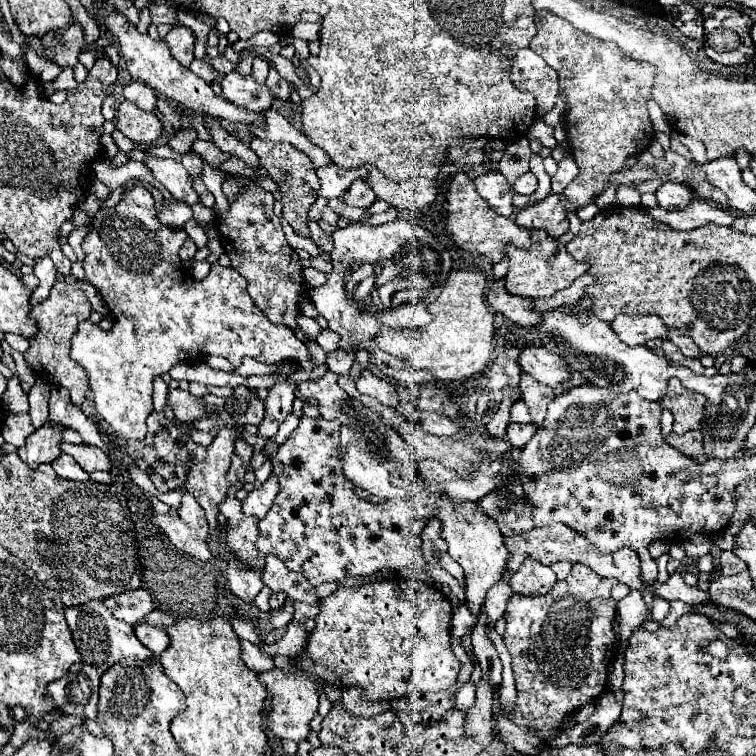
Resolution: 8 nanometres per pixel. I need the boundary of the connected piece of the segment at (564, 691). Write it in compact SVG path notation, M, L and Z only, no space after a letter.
M574 564L572 572L564 582L558 582L546 596L530 598L524 594L514 594L506 608L506 634L504 642L512 656L512 668L516 678L516 706L510 712L510 720L516 726L534 728L538 738L546 742L556 732L562 730L562 720L574 714L580 706L594 702L606 690L608 666L616 656L616 636L612 630L616 618L616 600L612 600L610 590L618 580L602 578L592 568L584 564Z

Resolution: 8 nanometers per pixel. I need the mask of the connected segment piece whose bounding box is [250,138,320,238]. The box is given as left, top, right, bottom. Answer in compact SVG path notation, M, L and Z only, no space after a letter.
M254 138L250 142L250 148L258 154L260 158L260 164L268 170L268 176L278 184L278 192L282 194L282 218L294 228L296 234L300 236L310 236L310 230L308 230L308 210L310 206L314 204L314 200L318 198L318 176L312 168L312 162L310 158L300 152L298 148L294 148L292 144L288 142L270 142L270 140L260 140L260 138Z

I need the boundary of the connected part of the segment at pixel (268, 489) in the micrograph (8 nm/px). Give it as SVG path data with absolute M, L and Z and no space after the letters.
M270 476L260 488L252 490L252 492L248 494L248 498L242 502L244 514L256 516L256 518L264 518L266 512L268 512L268 508L270 508L272 502L274 502L276 490L278 490L276 480L272 480L272 476Z

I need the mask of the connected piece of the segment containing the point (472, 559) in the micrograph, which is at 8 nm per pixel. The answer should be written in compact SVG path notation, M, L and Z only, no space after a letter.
M440 492L438 520L442 522L440 534L448 542L448 554L452 556L452 560L456 560L462 566L464 576L466 576L466 604L468 604L470 612L476 614L484 606L484 596L486 596L488 588L492 588L492 584L502 580L504 564L508 564L510 552L504 546L504 538L500 534L496 520L488 518L480 510L478 502L470 502L470 500L452 502L452 498L448 498L448 496L444 496L444 492Z

